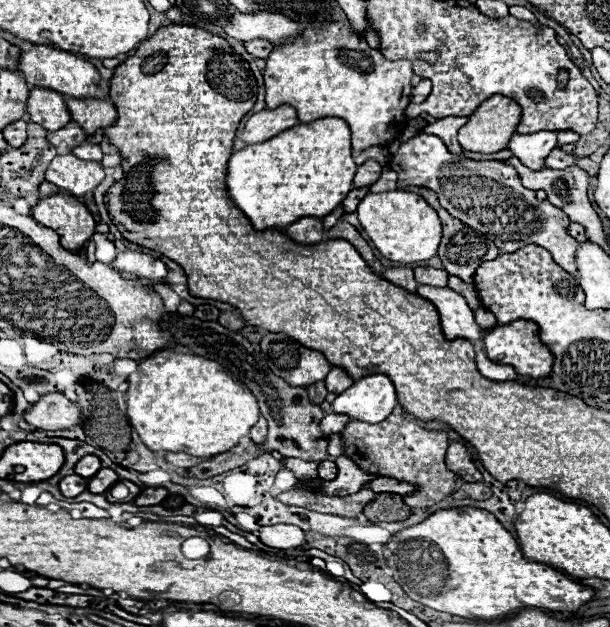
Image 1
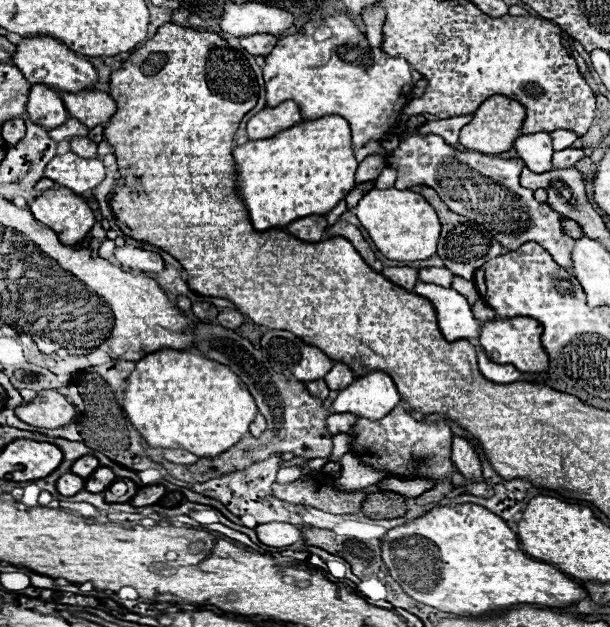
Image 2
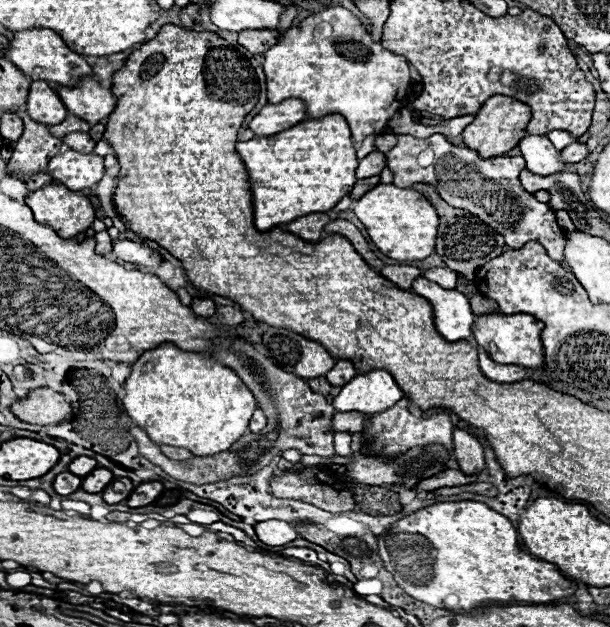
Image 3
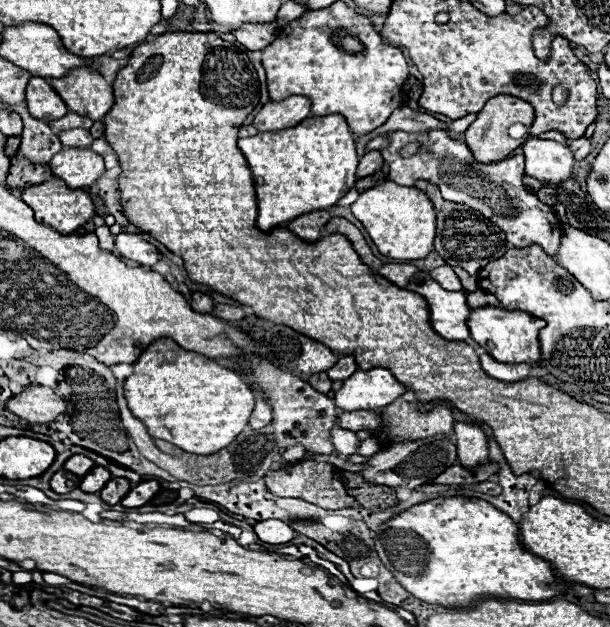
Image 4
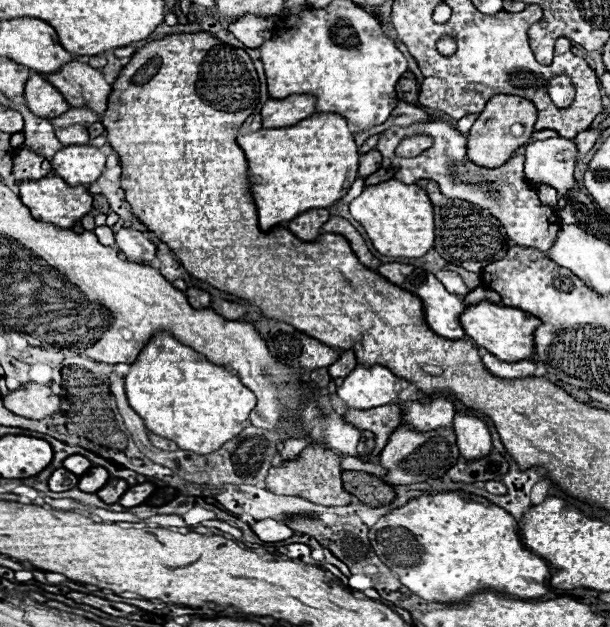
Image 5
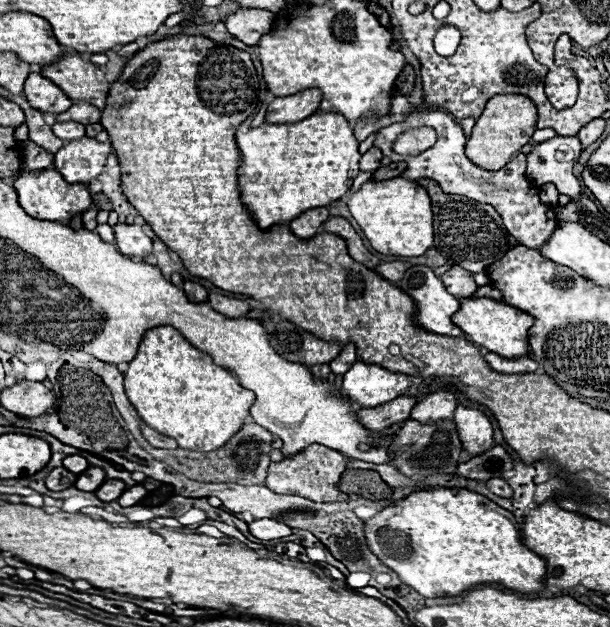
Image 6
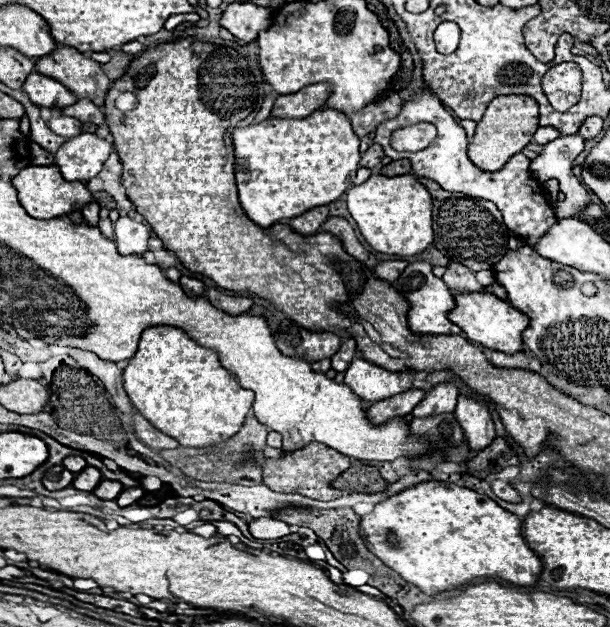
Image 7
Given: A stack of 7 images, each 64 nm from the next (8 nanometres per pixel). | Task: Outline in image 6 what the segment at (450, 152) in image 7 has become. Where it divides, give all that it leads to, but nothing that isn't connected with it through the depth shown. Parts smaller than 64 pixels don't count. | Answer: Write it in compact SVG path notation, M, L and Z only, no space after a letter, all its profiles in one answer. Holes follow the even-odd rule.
M422 102L420 106L416 106L416 108L412 110L412 114L408 114L408 116L406 116L406 122L396 122L396 124L390 124L390 126L386 126L386 128L382 128L382 130L378 130L378 134L376 134L376 140L374 140L374 144L376 144L376 146L378 146L378 148L380 148L382 152L384 152L384 156L388 156L388 158L390 158L392 162L406 162L406 164L408 164L408 168L406 168L406 170L404 170L404 174L402 174L404 178L408 178L408 180L418 180L418 178L432 178L432 180L436 180L436 182L438 182L438 184L442 186L442 190L444 190L444 192L448 192L448 194L462 194L462 196L466 196L466 198L472 198L472 200L476 200L476 202L488 202L488 204L492 204L492 206L494 206L494 208L496 208L496 210L500 212L500 216L502 216L502 220L504 220L504 226L506 226L506 230L508 230L508 232L510 232L510 234L512 234L512 236L514 236L514 238L516 238L516 240L518 240L520 244L524 244L524 246L528 246L528 248L540 248L540 246L542 246L542 244L544 244L544 242L548 240L548 236L552 236L552 232L554 232L554 230L556 230L556 226L558 226L558 218L556 218L556 214L554 214L554 210L552 210L550 206L546 206L546 204L542 204L542 202L540 202L540 196L538 196L538 188L536 188L536 184L532 184L532 182L528 180L528 176L526 176L526 154L518 154L518 156L514 156L514 158L512 158L512 160L510 160L510 162L508 162L508 164L506 164L506 166L504 166L502 170L496 170L496 172L490 172L490 170L482 170L482 168L478 168L478 166L474 166L474 164L472 164L472 162L470 162L468 158L466 158L466 154L464 154L464 146L466 146L466 136L464 136L464 132L462 132L462 128L460 128L460 126L458 126L458 124L456 124L456 122L452 120L452 116L450 116L450 114L446 114L446 112L440 112L440 110L436 110L436 108L432 106L432 104L426 104L426 102ZM420 126L432 126L432 128L434 128L434 130L438 132L438 140L436 140L436 144L434 144L432 148L428 148L428 150L424 150L424 152L422 152L422 154L418 154L418 156L400 156L400 154L396 154L396 152L394 152L394 150L390 148L390 144L392 144L390 140L394 140L394 138L396 138L398 134L402 134L402 132L406 132L406 130L410 130L410 128L420 128Z

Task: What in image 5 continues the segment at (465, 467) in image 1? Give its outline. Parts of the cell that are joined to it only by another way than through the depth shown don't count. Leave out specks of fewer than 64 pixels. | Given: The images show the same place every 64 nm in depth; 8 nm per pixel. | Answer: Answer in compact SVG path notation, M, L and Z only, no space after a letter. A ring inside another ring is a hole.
M456 414L454 430L456 430L460 454L466 460L476 460L492 452L490 430L482 418L474 414Z

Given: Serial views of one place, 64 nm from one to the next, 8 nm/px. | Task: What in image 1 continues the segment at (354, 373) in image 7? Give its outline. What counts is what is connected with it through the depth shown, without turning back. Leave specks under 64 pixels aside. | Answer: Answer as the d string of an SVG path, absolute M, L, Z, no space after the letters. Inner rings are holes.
M372 374L356 380L332 402L334 412L348 414L352 420L378 424L398 406L394 384L384 374Z

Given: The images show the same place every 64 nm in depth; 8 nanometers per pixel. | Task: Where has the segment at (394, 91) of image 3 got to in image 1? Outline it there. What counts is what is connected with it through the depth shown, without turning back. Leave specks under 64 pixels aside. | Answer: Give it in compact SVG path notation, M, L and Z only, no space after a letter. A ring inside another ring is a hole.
M328 22L324 30L326 40L318 40L314 28L304 30L302 36L294 40L284 40L280 48L274 48L266 58L264 84L266 84L266 108L278 108L280 104L292 104L298 112L300 122L314 122L318 118L338 116L348 122L352 130L352 150L354 156L370 146L386 146L392 142L404 122L404 110L410 104L410 60L386 60L380 50L374 50L356 34L348 22Z

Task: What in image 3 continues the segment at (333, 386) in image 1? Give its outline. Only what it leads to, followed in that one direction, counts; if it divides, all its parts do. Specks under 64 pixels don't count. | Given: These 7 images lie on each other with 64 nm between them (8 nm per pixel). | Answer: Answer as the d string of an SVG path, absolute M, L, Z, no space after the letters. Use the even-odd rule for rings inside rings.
M338 360L336 366L326 374L326 378L332 386L344 386L348 380L354 378L354 374L356 374L356 370L350 360Z

